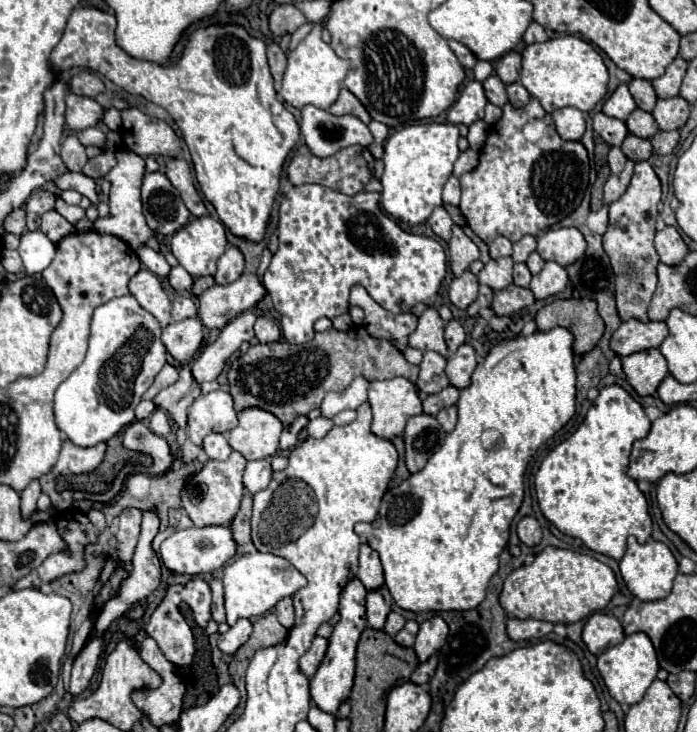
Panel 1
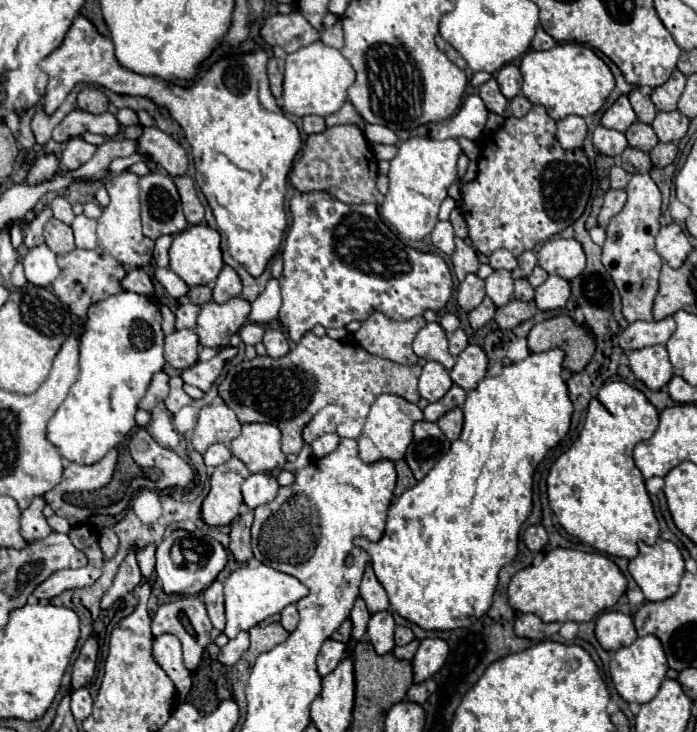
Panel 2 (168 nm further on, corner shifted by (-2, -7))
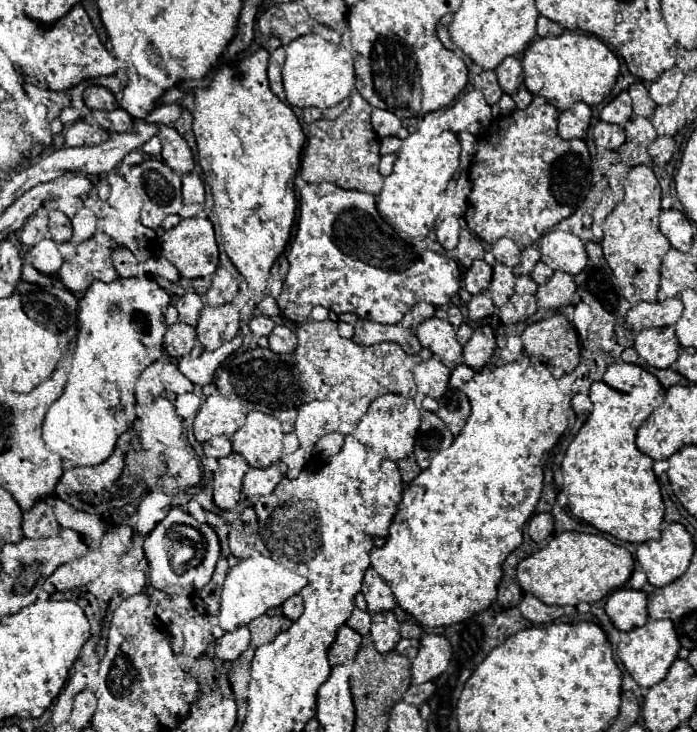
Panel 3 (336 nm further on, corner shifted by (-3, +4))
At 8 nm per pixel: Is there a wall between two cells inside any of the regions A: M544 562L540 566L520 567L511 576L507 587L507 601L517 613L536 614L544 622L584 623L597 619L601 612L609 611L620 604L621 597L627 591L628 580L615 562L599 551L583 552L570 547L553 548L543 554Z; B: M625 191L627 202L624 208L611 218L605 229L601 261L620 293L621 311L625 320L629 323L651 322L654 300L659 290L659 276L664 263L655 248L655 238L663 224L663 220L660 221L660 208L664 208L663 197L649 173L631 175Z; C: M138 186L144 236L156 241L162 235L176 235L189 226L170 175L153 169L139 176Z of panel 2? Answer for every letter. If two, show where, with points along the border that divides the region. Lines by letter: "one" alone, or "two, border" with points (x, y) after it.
A: one
B: one
C: one

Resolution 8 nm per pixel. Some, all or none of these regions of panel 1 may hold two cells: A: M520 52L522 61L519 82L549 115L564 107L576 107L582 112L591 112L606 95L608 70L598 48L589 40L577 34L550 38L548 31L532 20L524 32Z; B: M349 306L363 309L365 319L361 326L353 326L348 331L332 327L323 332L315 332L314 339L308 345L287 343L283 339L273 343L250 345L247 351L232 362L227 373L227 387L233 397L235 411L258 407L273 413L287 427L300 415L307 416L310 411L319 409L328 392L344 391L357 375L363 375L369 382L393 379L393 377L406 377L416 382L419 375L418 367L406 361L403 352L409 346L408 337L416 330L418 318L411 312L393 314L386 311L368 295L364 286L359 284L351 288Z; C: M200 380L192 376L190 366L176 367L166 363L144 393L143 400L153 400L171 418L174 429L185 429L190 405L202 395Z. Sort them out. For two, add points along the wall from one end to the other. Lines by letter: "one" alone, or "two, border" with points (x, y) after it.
A: two, border (549, 38), (535, 42), (522, 45)
B: two, border (361, 325), (374, 337), (389, 340), (402, 352)
C: two, border (179, 369), (177, 379), (163, 388), (152, 399)

